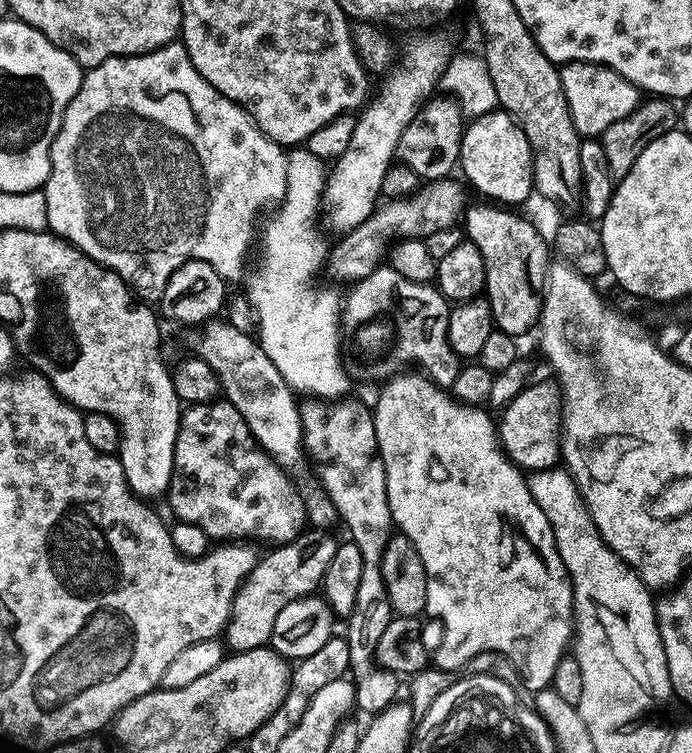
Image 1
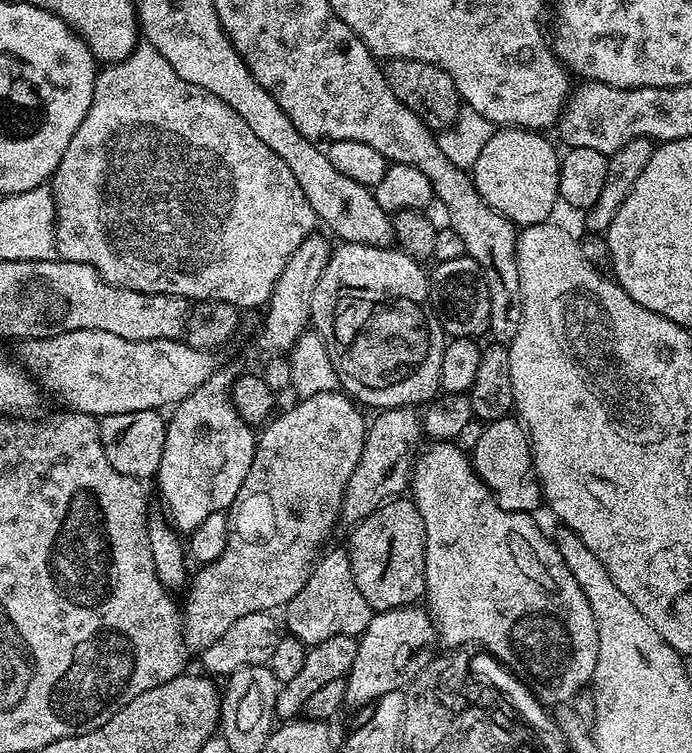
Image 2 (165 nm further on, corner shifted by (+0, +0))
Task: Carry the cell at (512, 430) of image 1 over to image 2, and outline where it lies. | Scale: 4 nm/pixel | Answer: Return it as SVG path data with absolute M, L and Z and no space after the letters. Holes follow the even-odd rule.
M506 415L501 420L485 423L482 438L470 452L470 459L476 475L492 491L492 497L502 510L532 514L539 504L541 507L540 482L532 466L532 445L519 419Z

